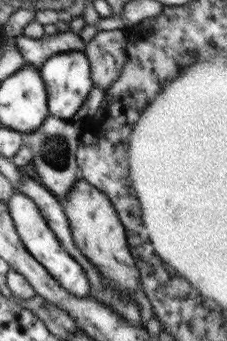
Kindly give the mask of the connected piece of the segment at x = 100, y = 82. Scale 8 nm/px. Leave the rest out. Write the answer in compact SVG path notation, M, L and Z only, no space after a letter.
M121 29L99 31L85 44L84 53L90 64L94 86L107 91L119 79L128 60L127 46L127 33Z

